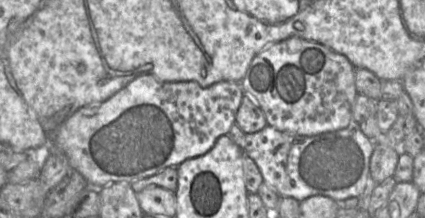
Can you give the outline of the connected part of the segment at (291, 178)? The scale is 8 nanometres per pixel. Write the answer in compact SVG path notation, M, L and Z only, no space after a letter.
M353 117L349 125L337 131L306 136L296 133L286 133L267 124L265 128L255 133L247 133L244 138L243 153L250 157L258 166L264 183L270 186L281 197L292 197L299 202L316 195L330 197L336 202L343 202L351 197L361 196L368 188L369 197L376 185L369 171L370 157L374 142L360 129L360 124Z

